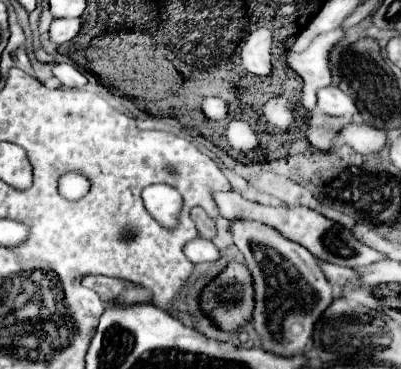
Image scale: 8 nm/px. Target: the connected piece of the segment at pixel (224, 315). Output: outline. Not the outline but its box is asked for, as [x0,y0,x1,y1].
[201,262,255,332]

